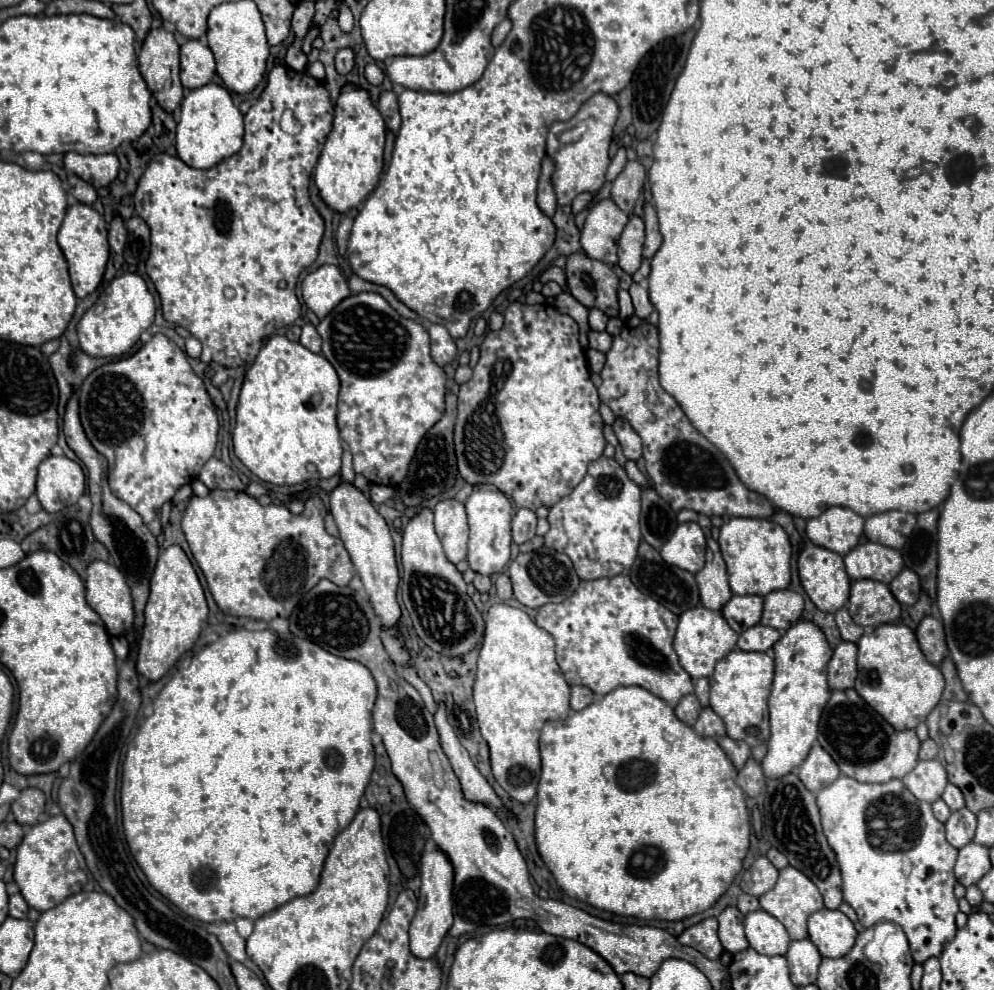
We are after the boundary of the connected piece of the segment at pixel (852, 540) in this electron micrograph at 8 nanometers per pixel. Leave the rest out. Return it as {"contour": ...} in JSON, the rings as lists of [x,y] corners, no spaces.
{"contour":[[[829,507],[819,517],[807,521],[807,537],[825,549],[847,555],[863,533],[865,519],[845,507]]]}

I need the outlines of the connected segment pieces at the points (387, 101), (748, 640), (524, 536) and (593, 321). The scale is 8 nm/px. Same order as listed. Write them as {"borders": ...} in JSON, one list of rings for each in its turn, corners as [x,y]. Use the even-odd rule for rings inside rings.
{"borders":[[[[383,91],[379,101],[377,101],[377,109],[385,119],[385,125],[391,131],[399,131],[401,125],[401,115],[399,115],[399,105],[397,105],[397,95],[393,91]]],[[[753,625],[739,635],[737,647],[743,651],[769,651],[779,637],[781,637],[781,631],[777,629],[771,629],[765,625]]],[[[517,509],[513,515],[513,541],[517,545],[529,541],[535,537],[535,527],[537,527],[537,515],[531,509]]],[[[589,309],[589,327],[591,329],[605,329],[607,315],[599,309]]]]}

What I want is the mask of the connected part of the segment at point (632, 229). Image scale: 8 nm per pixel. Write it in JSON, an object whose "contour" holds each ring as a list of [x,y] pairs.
{"contour":[[[631,213],[629,223],[623,229],[621,239],[619,239],[619,265],[629,275],[633,275],[641,265],[643,241],[645,241],[645,223],[639,215]]]}

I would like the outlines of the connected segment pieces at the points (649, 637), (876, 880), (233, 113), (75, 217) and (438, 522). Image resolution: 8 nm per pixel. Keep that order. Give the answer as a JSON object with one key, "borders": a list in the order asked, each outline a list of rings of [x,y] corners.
{"borders":[[[[627,575],[611,579],[581,581],[577,591],[563,603],[549,603],[537,611],[535,623],[555,639],[557,663],[569,685],[585,685],[597,695],[611,693],[619,685],[637,685],[663,701],[675,705],[679,699],[693,691],[691,677],[681,669],[679,657],[673,649],[673,637],[679,617],[665,609],[661,603],[641,593]]],[[[841,775],[833,785],[827,785],[817,793],[817,807],[821,813],[823,833],[841,867],[843,901],[855,909],[859,923],[865,929],[879,921],[897,923],[905,931],[911,955],[919,965],[929,957],[939,957],[941,949],[957,933],[955,915],[959,907],[953,895],[953,887],[957,883],[953,875],[957,849],[947,843],[945,825],[935,819],[931,805],[913,797],[899,779],[891,779],[887,783],[859,783]]],[[[217,83],[193,89],[181,101],[181,119],[177,123],[175,147],[181,161],[195,169],[209,169],[237,153],[243,145],[243,115],[235,107],[225,87]]],[[[77,203],[77,205],[67,209],[63,225],[57,233],[57,243],[63,249],[63,255],[69,263],[69,275],[71,275],[75,295],[87,297],[89,293],[93,293],[99,287],[101,277],[105,273],[105,265],[107,265],[107,257],[109,257],[107,223],[103,221],[103,217],[93,207]]],[[[443,499],[435,505],[435,531],[451,563],[459,563],[467,557],[469,525],[465,505],[461,501]]]]}

